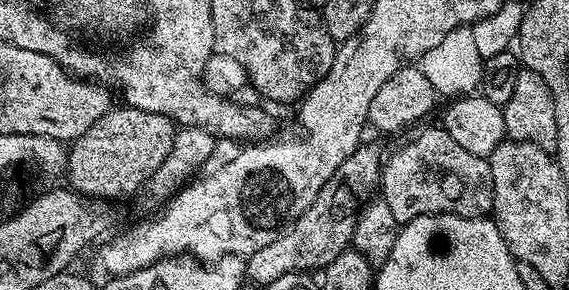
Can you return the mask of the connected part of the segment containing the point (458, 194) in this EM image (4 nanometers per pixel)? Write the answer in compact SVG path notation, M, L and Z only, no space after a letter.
M442 126L426 128L403 148L385 157L380 181L380 199L392 210L392 218L404 225L417 216L452 214L460 218L486 218L494 212L494 179L487 157L470 154Z

